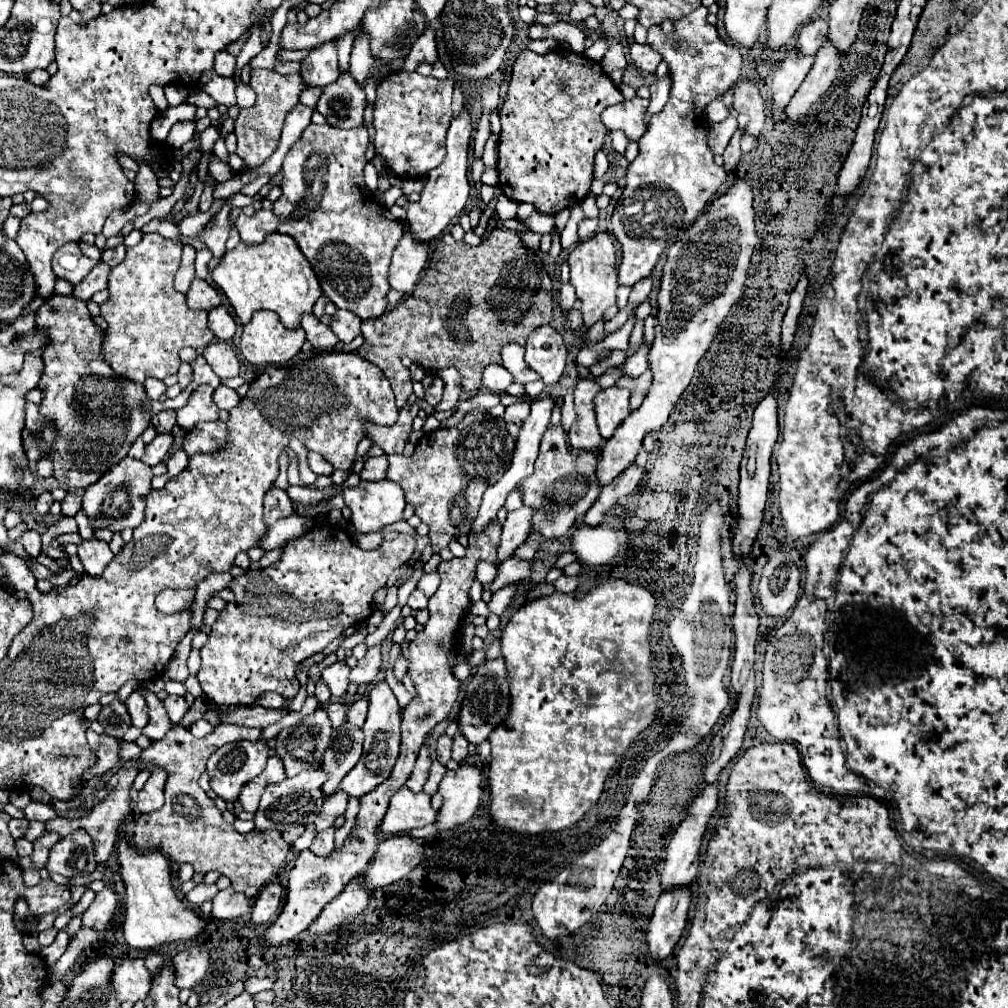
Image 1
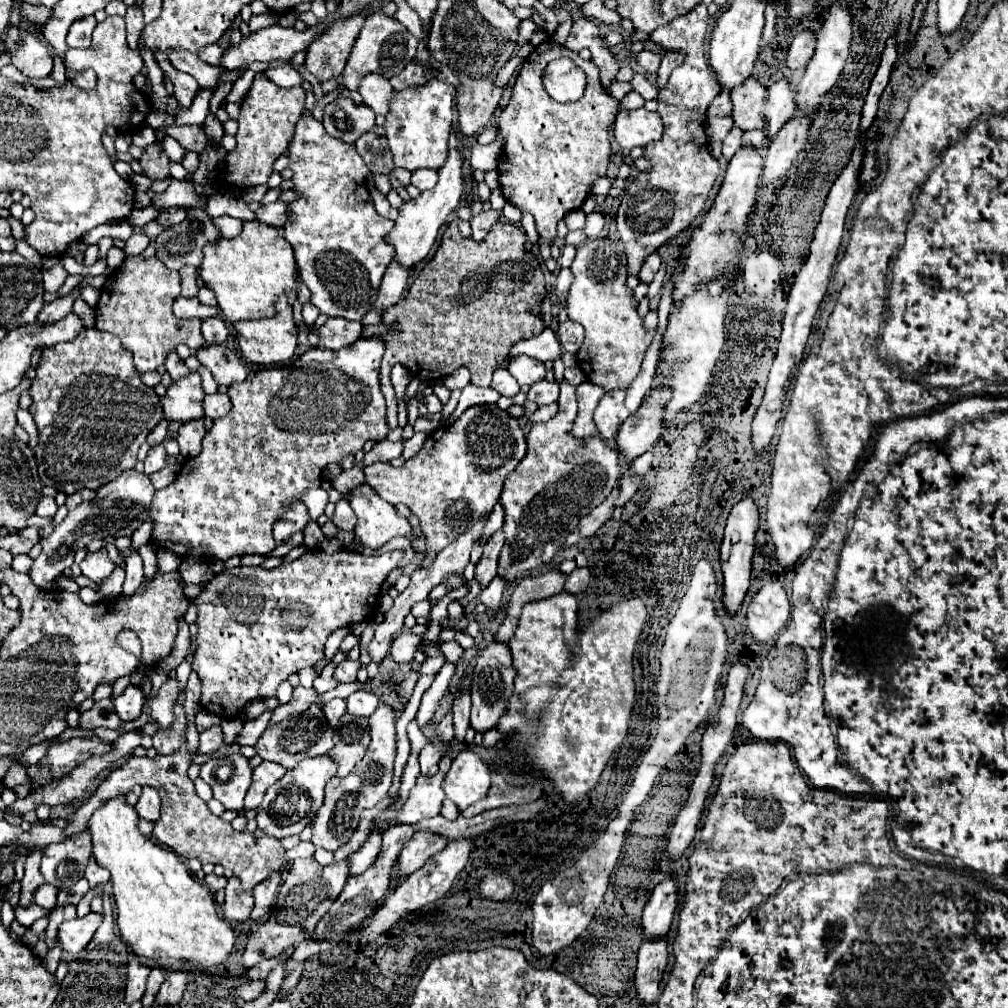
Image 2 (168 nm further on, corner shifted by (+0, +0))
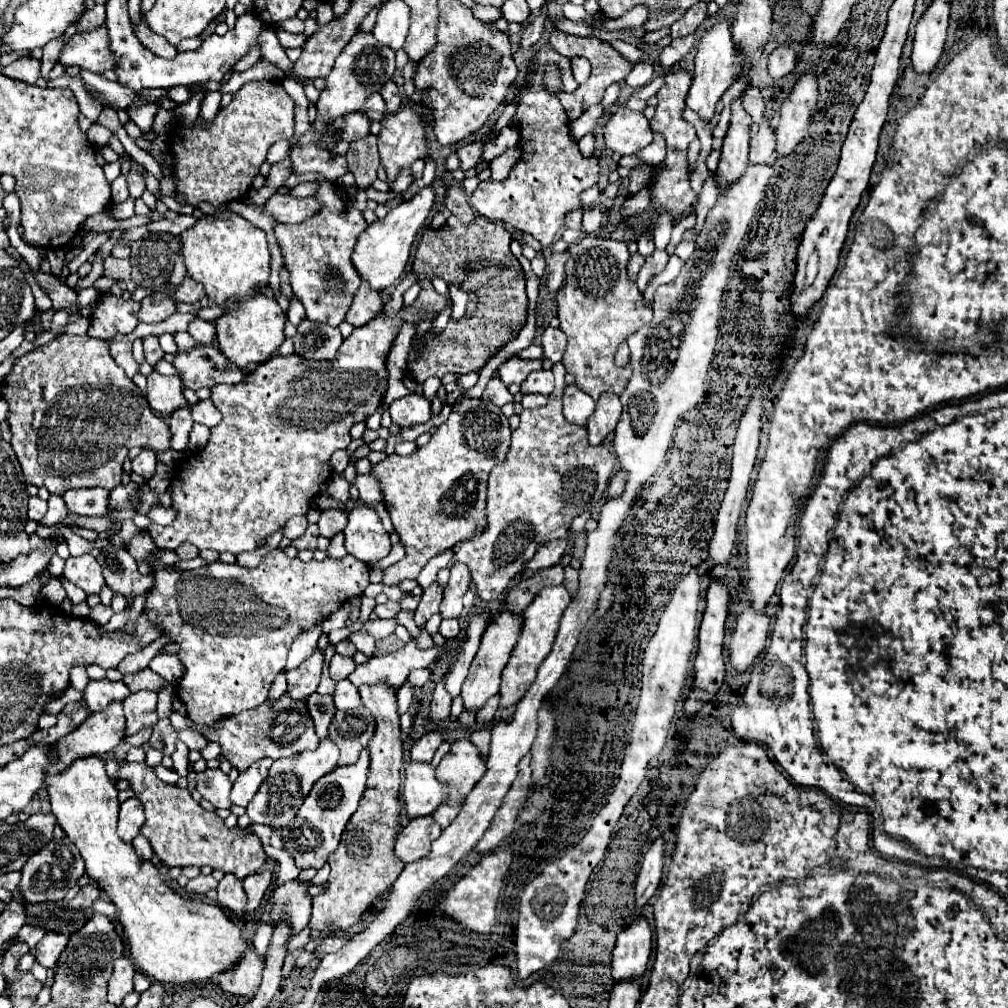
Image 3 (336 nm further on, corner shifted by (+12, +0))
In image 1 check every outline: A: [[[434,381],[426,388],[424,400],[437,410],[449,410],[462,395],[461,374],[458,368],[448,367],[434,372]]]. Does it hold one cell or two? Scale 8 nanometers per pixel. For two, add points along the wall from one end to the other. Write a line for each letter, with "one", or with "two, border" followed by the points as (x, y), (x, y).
A: two, border (435, 376), (443, 384), (441, 398), (436, 407)

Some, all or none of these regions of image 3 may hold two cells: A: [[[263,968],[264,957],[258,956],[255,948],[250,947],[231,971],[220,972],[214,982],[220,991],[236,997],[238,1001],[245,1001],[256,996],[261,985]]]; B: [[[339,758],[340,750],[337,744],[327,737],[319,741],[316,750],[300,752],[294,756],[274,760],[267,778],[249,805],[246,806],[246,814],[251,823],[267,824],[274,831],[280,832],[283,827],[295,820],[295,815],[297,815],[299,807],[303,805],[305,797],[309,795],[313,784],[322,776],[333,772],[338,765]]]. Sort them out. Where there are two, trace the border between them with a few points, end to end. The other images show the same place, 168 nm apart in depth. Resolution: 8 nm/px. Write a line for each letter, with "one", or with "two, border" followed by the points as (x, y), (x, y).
A: one
B: one

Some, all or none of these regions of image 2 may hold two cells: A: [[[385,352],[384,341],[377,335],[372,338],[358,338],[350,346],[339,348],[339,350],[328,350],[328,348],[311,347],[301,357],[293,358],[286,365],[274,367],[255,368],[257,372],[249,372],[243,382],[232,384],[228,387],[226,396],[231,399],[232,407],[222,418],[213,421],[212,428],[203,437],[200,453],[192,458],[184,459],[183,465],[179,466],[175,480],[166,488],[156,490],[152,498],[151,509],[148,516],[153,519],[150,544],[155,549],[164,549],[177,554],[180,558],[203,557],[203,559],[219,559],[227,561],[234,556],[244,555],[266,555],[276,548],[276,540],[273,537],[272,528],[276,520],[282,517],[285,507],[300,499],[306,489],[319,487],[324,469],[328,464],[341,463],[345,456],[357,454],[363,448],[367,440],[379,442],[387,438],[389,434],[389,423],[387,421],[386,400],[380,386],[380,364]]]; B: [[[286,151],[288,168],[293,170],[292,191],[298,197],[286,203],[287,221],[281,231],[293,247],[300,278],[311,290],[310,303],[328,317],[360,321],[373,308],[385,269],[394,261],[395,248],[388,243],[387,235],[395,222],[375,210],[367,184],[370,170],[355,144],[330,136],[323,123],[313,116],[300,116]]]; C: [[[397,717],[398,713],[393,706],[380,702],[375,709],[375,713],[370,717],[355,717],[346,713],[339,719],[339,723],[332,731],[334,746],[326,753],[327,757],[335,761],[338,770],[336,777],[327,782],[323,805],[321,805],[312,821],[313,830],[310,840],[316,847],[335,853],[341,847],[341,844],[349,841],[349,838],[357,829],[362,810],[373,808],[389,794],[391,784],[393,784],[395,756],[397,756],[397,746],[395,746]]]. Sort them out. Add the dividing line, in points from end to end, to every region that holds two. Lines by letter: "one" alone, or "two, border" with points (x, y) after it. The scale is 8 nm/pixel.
A: one
B: one
C: two, border (368, 717), (369, 743), (364, 756), (346, 775), (336, 777)

